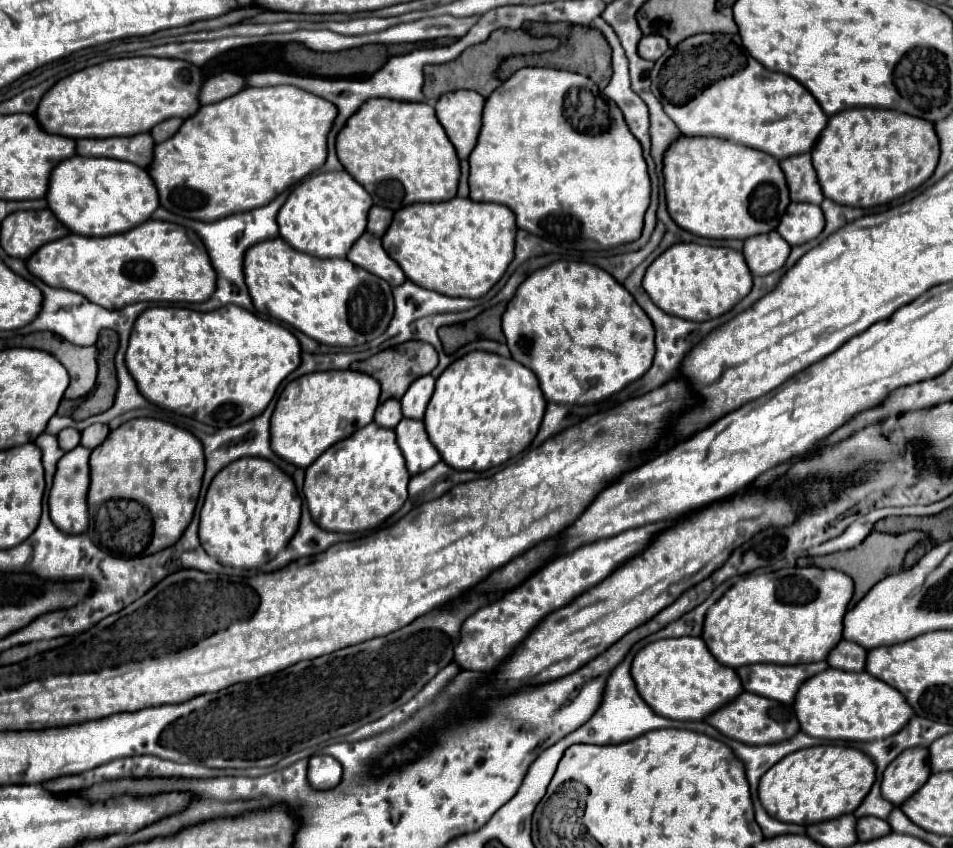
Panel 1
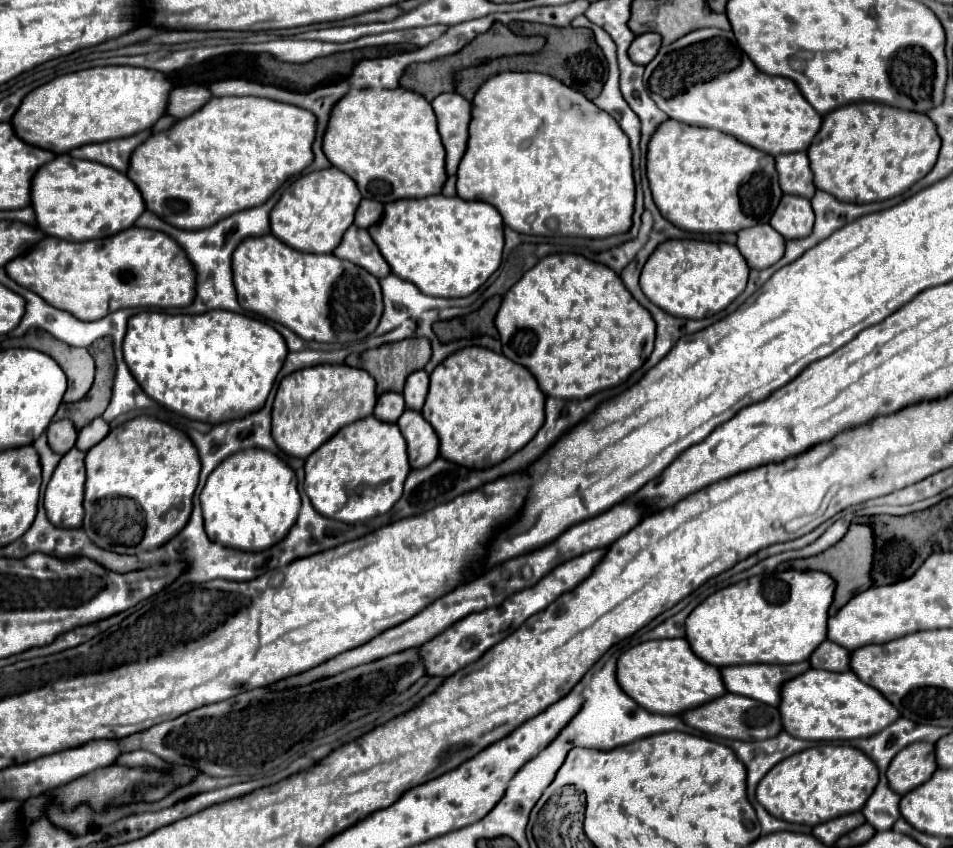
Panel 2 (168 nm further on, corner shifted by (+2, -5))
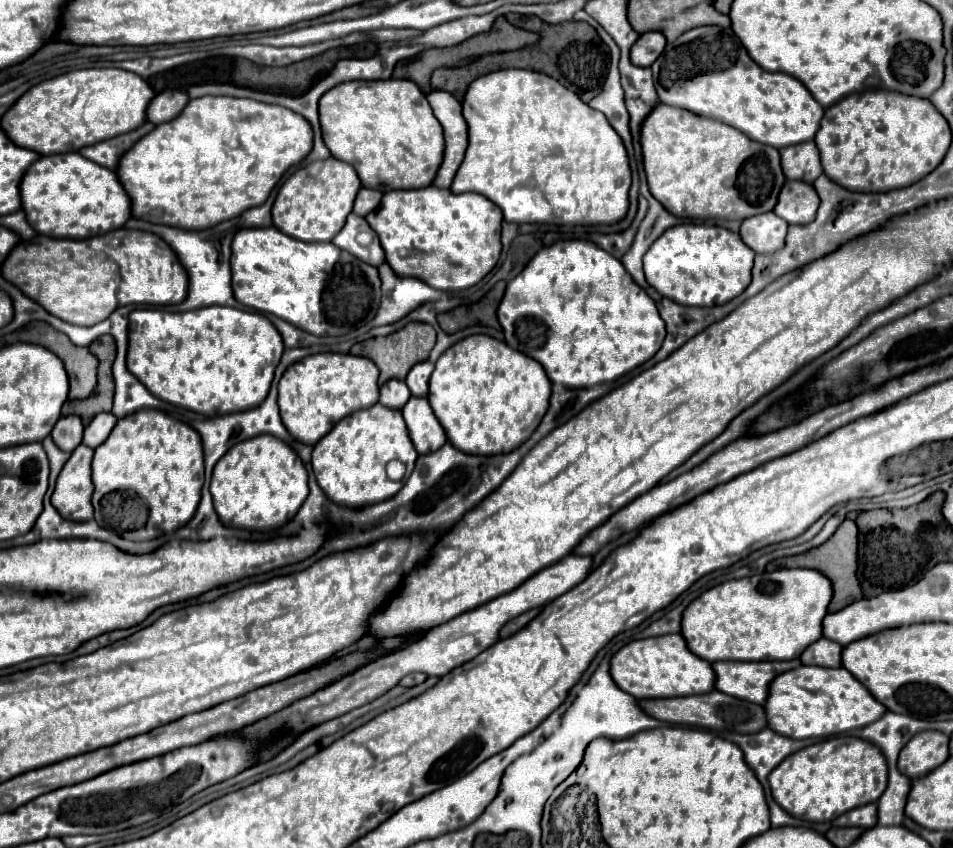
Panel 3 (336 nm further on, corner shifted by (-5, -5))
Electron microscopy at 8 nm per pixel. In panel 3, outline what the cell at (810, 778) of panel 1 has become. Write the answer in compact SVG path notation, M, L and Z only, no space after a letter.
M834 737L822 743L804 747L800 753L786 757L768 777L774 801L792 817L810 821L810 823L832 821L850 809L878 801L878 797L886 789L886 781L888 781L888 769L886 769L886 759L880 753L880 749L856 737Z

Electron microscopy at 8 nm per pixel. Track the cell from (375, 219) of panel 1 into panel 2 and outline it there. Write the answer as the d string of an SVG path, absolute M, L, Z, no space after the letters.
M361 199L361 205L357 207L355 213L355 225L361 229L367 229L371 225L375 225L383 215L383 205L379 201L371 201L371 199Z

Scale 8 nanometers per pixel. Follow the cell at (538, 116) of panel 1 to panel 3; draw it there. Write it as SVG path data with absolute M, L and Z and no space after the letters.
M504 69L504 71L496 71L484 77L478 77L476 81L472 81L472 85L466 91L464 97L464 119L468 123L468 149L466 149L466 157L460 165L460 171L454 177L452 183L452 191L454 193L480 193L484 197L488 197L492 203L496 203L502 213L504 219L508 223L562 223L562 225L614 225L620 223L626 213L628 213L628 191L632 185L632 171L630 171L630 161L628 161L628 153L626 147L622 143L622 137L614 131L614 127L608 123L608 119L592 109L590 105L586 105L576 93L568 91L566 87L562 87L558 81L554 81L552 77L544 75L544 73L536 73L536 71L528 71L528 69Z

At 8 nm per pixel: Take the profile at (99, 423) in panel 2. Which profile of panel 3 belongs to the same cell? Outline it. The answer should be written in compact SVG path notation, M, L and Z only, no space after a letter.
M100 413L92 419L92 423L84 429L84 439L82 443L88 445L90 449L96 449L98 445L102 445L108 435L112 433L114 425L118 423L118 419L112 415L112 413Z

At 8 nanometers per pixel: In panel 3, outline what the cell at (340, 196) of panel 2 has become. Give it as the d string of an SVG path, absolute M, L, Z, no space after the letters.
M334 157L314 161L312 165L302 167L290 175L280 187L272 207L274 227L304 243L330 243L344 227L346 217L352 213L354 199L360 189L362 183L348 163Z

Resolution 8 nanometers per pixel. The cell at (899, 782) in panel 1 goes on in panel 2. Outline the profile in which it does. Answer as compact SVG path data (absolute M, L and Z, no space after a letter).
M925 741L907 745L901 749L901 753L897 753L897 757L893 757L887 769L889 787L895 793L905 795L911 789L923 785L935 769L935 745L929 745Z

